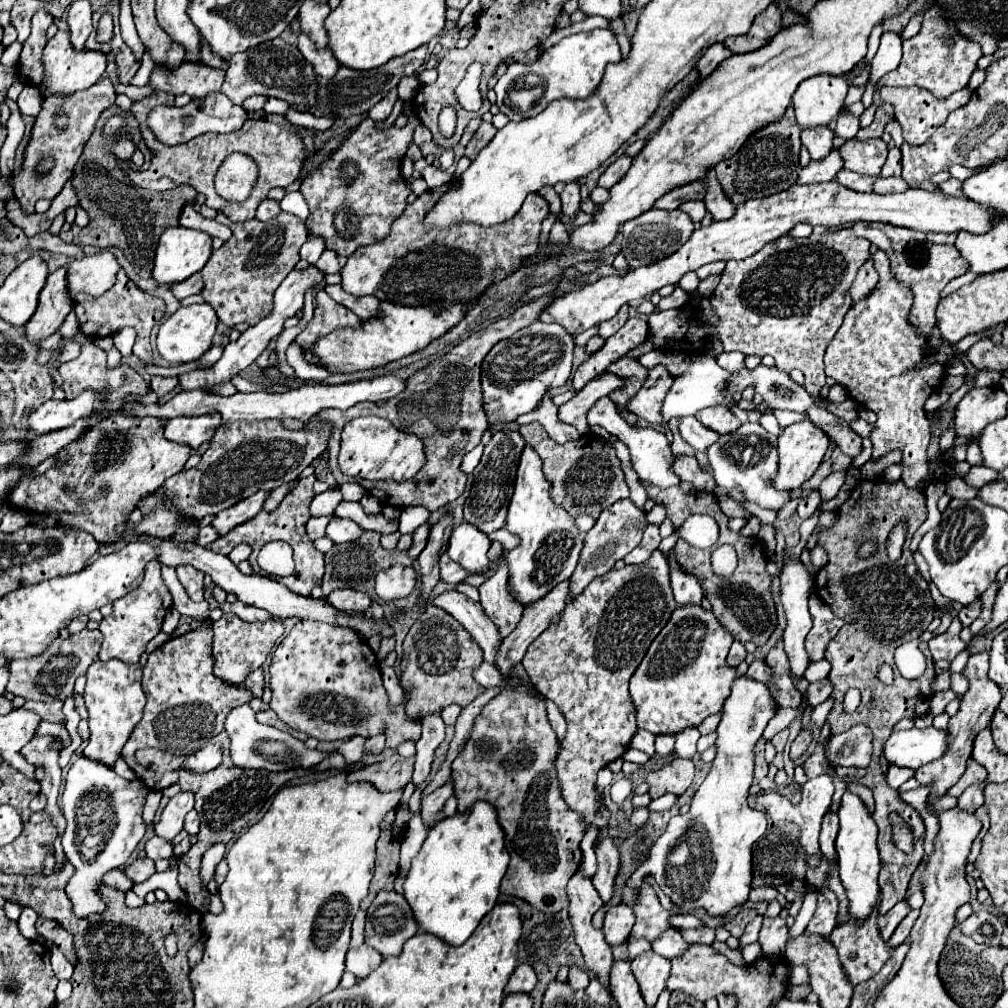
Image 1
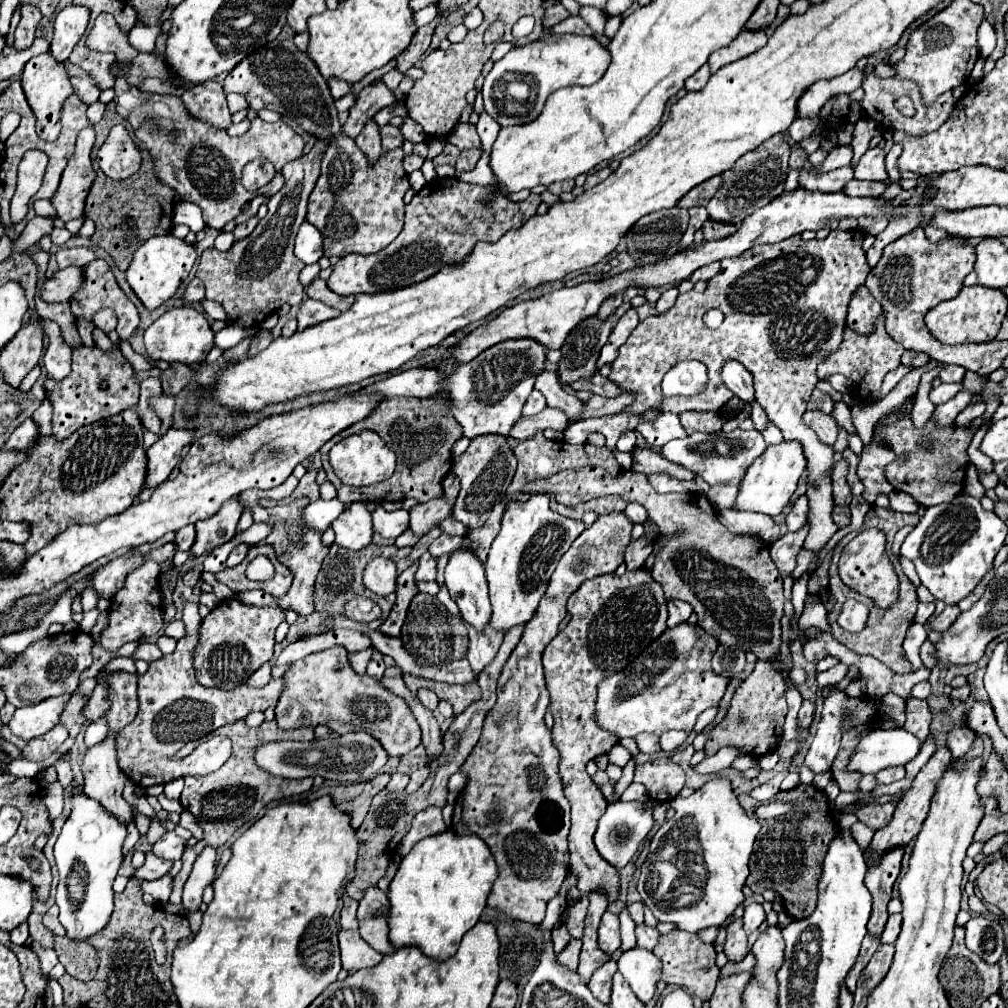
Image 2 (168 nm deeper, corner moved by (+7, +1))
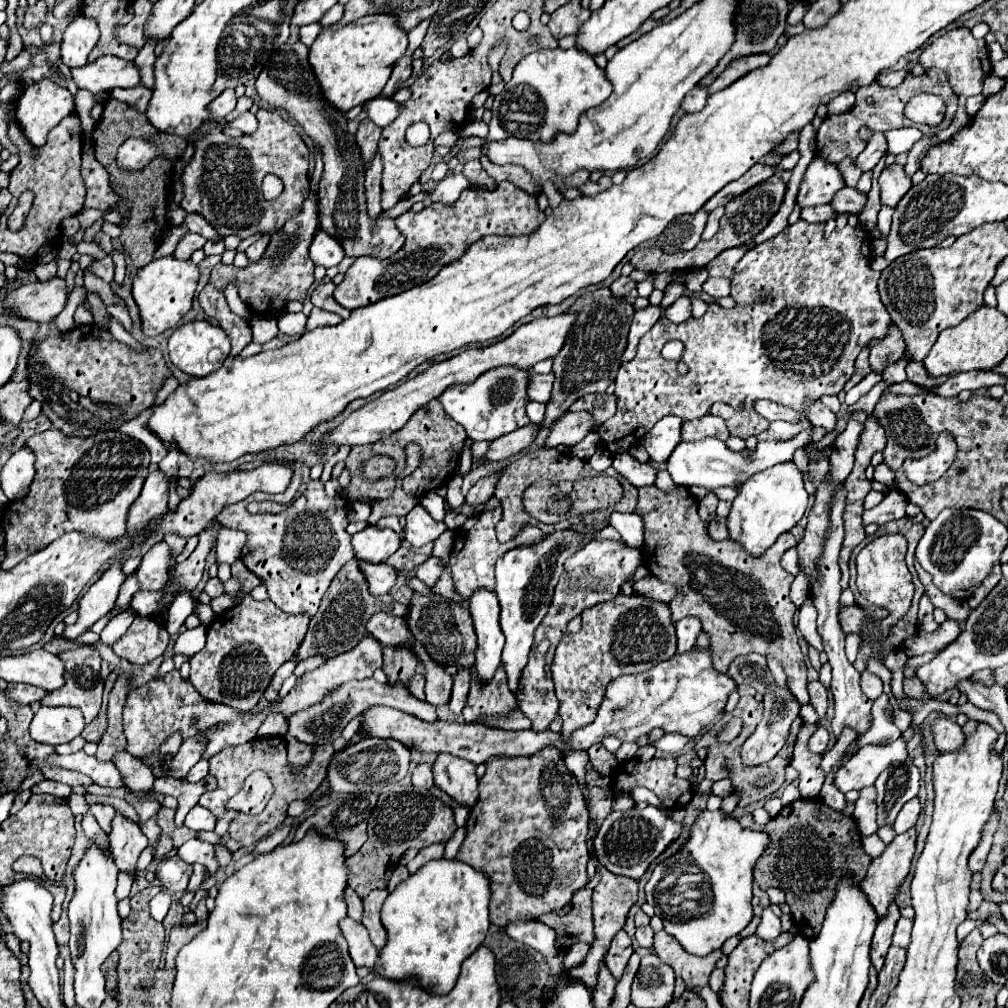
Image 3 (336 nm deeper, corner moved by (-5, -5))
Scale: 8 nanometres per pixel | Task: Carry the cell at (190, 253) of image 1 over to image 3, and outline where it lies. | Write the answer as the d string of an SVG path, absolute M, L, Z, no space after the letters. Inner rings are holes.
M162 256L138 270L132 286L132 296L140 308L142 328L146 336L156 336L178 324L178 320L192 308L198 278L200 270L192 260L178 260L174 256Z

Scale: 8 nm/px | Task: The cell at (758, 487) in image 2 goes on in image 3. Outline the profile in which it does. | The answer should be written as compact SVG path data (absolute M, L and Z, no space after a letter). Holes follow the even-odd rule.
M794 462L776 464L770 470L762 470L748 478L736 496L732 510L728 514L728 532L730 538L740 542L744 550L752 556L760 556L772 542L776 542L778 534L788 532L792 526L800 522L808 506L808 492L804 488L804 474L796 468Z

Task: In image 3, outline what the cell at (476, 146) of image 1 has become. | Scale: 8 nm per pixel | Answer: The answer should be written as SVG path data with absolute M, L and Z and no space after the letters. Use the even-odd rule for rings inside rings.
M470 160L470 162L466 162L462 174L470 180L470 184L480 184L480 186L484 186L484 188L488 188L488 190L496 188L496 182L488 176L488 172L480 166L478 160Z

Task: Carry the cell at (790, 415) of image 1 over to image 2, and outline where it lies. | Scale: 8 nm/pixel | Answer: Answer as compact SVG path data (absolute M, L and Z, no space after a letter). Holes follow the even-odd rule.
M818 410L806 412L806 424L818 434L818 438L824 444L832 446L836 442L838 426L836 426L836 420L830 414L824 414L824 412L818 412Z

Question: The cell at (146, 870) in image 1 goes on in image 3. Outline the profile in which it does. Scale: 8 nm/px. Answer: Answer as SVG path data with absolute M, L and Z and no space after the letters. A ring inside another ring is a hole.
M166 856L158 862L156 878L170 894L180 894L186 890L192 874L192 866L180 860L178 856Z

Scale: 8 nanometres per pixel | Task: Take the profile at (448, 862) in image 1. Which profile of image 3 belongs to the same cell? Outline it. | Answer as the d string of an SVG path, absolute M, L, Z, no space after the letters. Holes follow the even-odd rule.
M438 858L396 886L382 906L388 942L380 950L376 972L390 980L416 976L428 992L446 994L456 984L460 964L484 942L490 920L490 880L462 860Z

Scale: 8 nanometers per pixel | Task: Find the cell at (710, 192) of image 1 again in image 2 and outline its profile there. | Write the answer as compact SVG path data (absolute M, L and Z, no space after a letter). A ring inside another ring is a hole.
M706 220L702 230L704 230L704 240L720 240L724 236L732 236L732 232L736 232L736 226L720 224L720 222L714 222L714 220Z

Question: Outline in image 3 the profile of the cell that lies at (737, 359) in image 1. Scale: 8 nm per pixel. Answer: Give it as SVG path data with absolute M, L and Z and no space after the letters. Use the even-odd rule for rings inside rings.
M758 400L756 404L754 404L754 410L760 414L760 416L764 416L766 420L786 420L786 422L792 422L792 424L796 424L796 414L792 414L792 410L788 410L788 408L782 408L780 404L772 404L772 402L768 402L768 400Z

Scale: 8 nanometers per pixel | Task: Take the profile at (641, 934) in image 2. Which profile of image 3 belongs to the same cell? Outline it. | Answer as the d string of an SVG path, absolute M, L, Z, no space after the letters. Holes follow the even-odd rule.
M650 926L636 928L636 942L644 948L652 948L654 946L654 930Z

